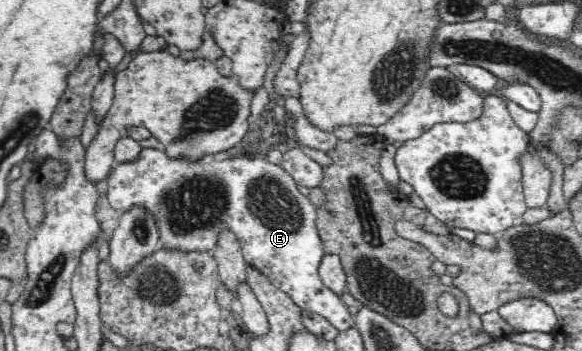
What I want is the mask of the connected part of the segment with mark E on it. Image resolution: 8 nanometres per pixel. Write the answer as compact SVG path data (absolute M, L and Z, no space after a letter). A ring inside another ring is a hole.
M146 147L141 148L131 160L115 162L107 171L105 180L106 199L114 209L123 212L134 204L142 204L150 209L156 216L161 233L160 245L164 248L213 251L218 241L218 232L222 228L228 228L237 236L248 265L286 292L298 307L322 315L339 332L355 328L355 316L348 312L342 298L324 285L318 273L325 251L316 227L315 206L300 193L295 179L281 166L258 157L250 159L248 156L235 154L224 157L206 155L200 161L187 163L185 159L170 159L164 151Z

